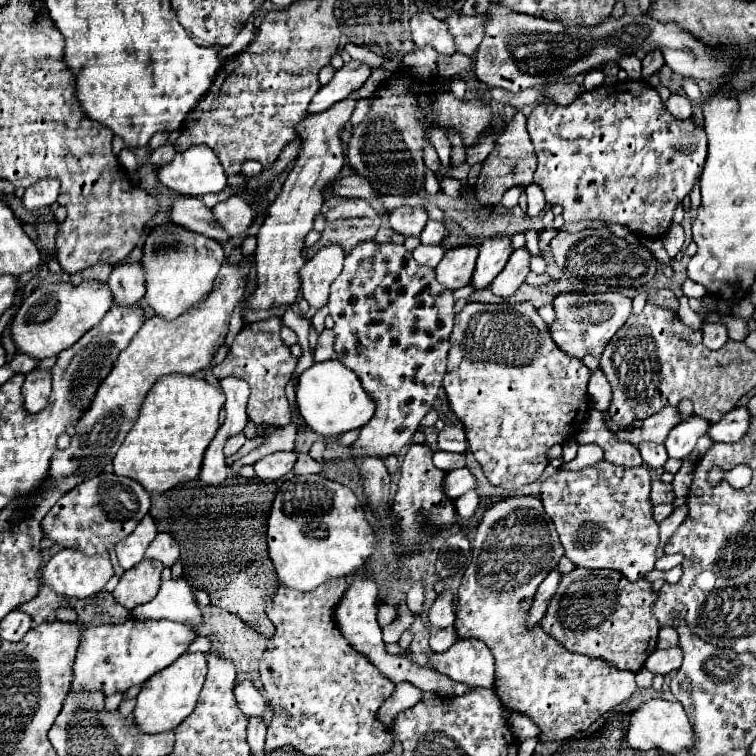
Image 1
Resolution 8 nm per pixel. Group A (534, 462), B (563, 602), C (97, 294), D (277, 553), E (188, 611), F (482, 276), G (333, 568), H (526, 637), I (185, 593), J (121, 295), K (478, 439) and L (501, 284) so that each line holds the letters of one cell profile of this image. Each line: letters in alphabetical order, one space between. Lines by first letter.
A K
B
C
D G
E I
F
H
J
L

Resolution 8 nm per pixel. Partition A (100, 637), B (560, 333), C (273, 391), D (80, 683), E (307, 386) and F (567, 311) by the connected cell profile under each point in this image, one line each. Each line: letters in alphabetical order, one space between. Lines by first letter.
A D
B F
C
E

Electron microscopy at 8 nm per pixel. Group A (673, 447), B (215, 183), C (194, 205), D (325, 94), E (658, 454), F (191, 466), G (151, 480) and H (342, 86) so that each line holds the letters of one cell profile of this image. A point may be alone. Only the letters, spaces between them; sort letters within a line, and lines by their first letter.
A
B
C
D H
E
F G

